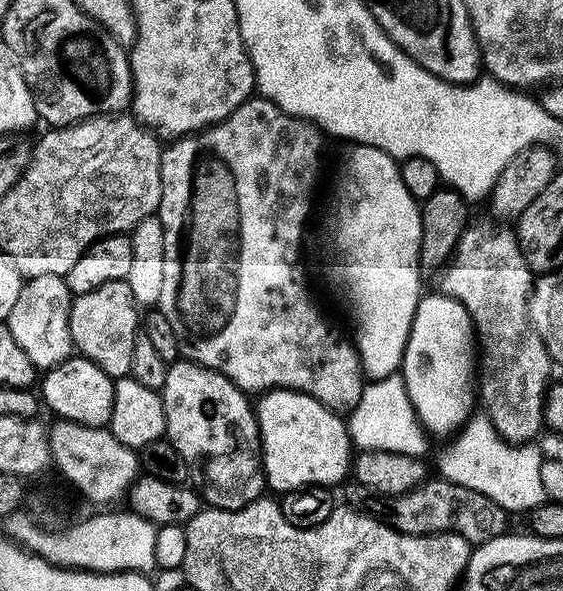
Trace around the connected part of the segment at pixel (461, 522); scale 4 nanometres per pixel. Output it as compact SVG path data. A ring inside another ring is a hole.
M442 477L428 478L426 483L414 487L409 493L392 496L373 493L373 489L354 481L348 482L343 489L342 502L349 509L367 515L378 523L389 524L394 531L406 535L460 535L472 545L478 545L493 541L509 531L509 512L501 505L483 493Z

